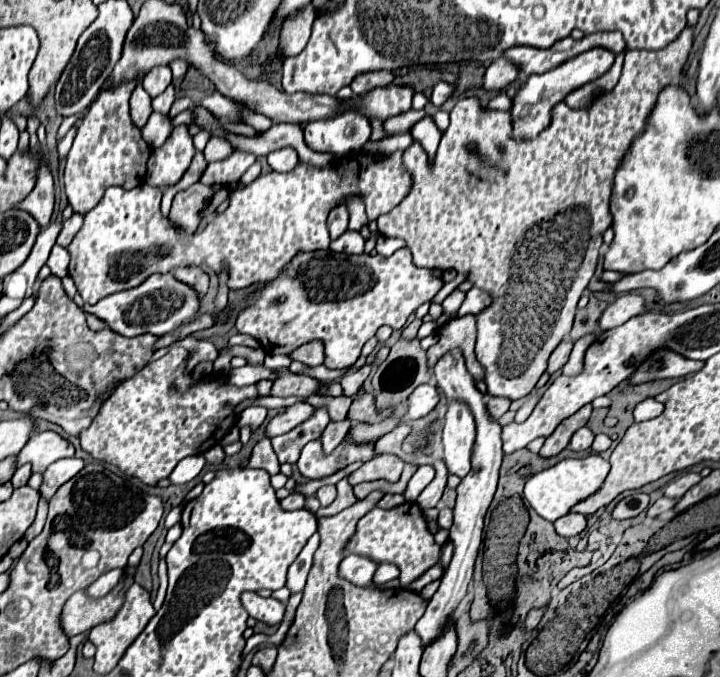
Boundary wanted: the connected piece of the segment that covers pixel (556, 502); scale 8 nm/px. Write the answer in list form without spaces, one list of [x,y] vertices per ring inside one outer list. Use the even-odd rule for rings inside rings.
[[[593,453],[587,455],[583,459],[561,459],[559,463],[555,463],[553,467],[547,467],[543,471],[533,473],[527,483],[525,483],[525,491],[523,497],[529,501],[529,505],[547,521],[555,521],[563,515],[569,513],[569,509],[583,501],[585,497],[589,497],[589,493],[593,493],[593,489],[597,489],[597,485],[601,485],[605,473],[609,473],[609,461],[605,461],[601,455]]]

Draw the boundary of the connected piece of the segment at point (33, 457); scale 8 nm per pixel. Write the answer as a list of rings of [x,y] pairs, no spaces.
[[[41,431],[29,437],[27,445],[15,459],[15,467],[31,463],[35,473],[43,473],[53,461],[61,457],[73,457],[73,453],[75,449],[67,439],[63,439],[55,431]]]

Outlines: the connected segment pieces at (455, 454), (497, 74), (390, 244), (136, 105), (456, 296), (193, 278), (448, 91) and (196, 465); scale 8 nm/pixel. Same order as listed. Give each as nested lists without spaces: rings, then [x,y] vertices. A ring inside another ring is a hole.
[[[451,403],[445,415],[443,425],[443,449],[445,449],[445,465],[449,473],[457,477],[465,477],[471,469],[475,443],[475,421],[469,413],[467,405]]]
[[[497,59],[493,61],[485,75],[483,75],[483,89],[487,91],[501,91],[505,89],[507,85],[511,85],[519,75],[519,69],[513,67],[513,63],[509,63],[507,59]]]
[[[379,235],[377,245],[375,245],[377,253],[381,253],[381,255],[393,255],[393,253],[395,253],[397,249],[401,249],[401,247],[405,247],[405,241],[393,239],[393,237],[383,237],[383,235]]]
[[[141,81],[137,83],[137,89],[131,93],[131,117],[133,117],[133,123],[137,127],[143,127],[151,115],[151,97],[149,93],[143,89]]]
[[[453,291],[453,293],[441,303],[441,305],[443,305],[443,313],[449,315],[449,317],[457,315],[457,311],[459,311],[459,307],[461,307],[461,297],[463,297],[463,291]]]
[[[181,267],[181,269],[175,269],[175,277],[179,281],[185,281],[189,285],[193,285],[193,289],[197,289],[199,293],[207,293],[207,287],[209,287],[209,273],[203,271],[201,267]]]
[[[439,81],[439,83],[433,87],[431,103],[433,103],[435,107],[441,107],[441,105],[443,105],[451,95],[453,95],[453,91],[455,91],[455,85],[445,83],[445,81]]]
[[[191,455],[191,457],[185,457],[177,463],[177,467],[173,469],[173,473],[169,475],[169,481],[173,485],[183,485],[183,483],[189,483],[191,479],[195,479],[199,475],[199,471],[203,469],[205,465],[205,459],[203,455]]]

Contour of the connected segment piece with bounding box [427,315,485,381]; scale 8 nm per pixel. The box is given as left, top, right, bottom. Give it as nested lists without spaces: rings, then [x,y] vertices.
[[[465,315],[465,317],[453,317],[451,321],[447,321],[445,325],[439,327],[439,341],[427,349],[427,363],[429,363],[429,371],[433,371],[433,367],[437,365],[437,361],[449,353],[451,349],[459,347],[465,363],[467,363],[467,371],[473,375],[475,381],[483,381],[485,379],[485,369],[481,367],[481,363],[475,357],[475,337],[477,337],[477,329],[475,329],[475,315]]]

